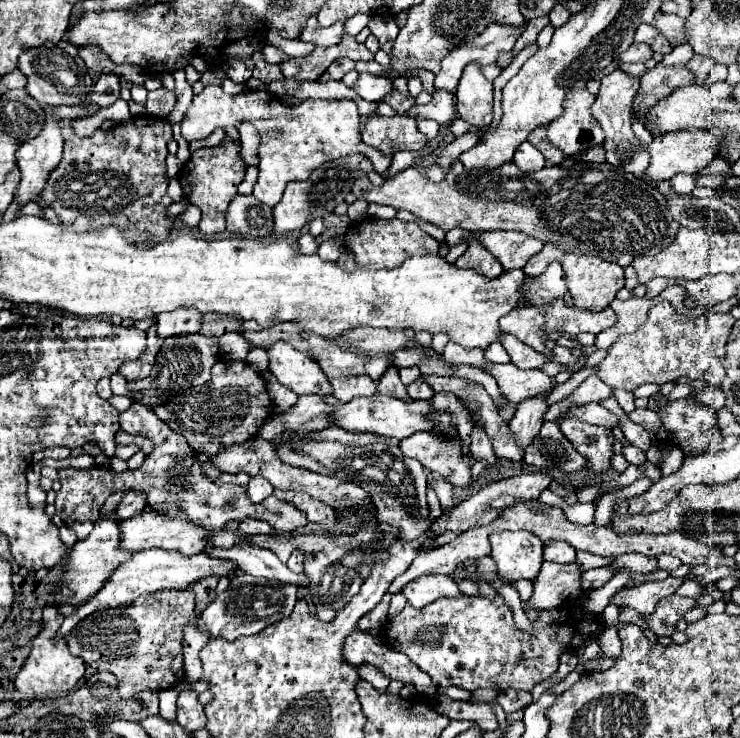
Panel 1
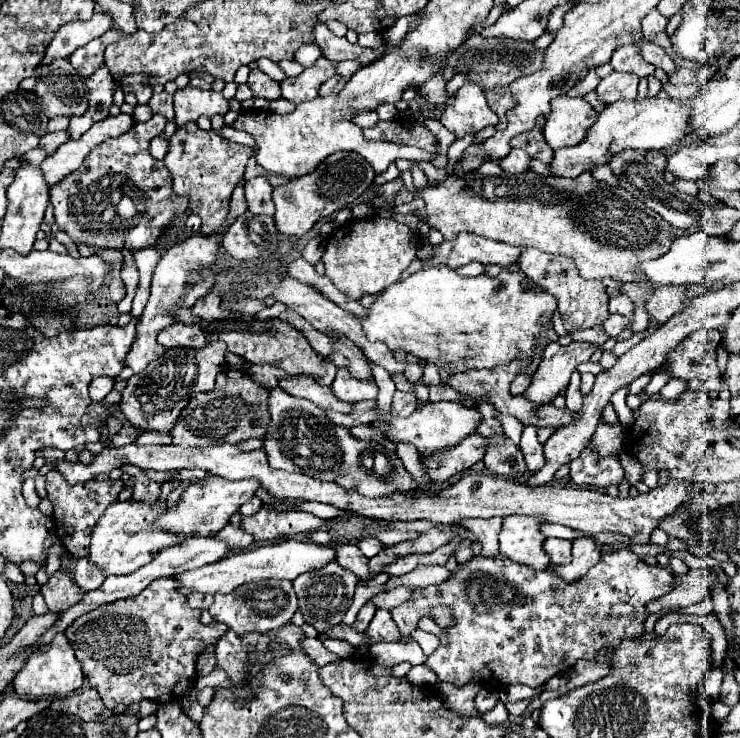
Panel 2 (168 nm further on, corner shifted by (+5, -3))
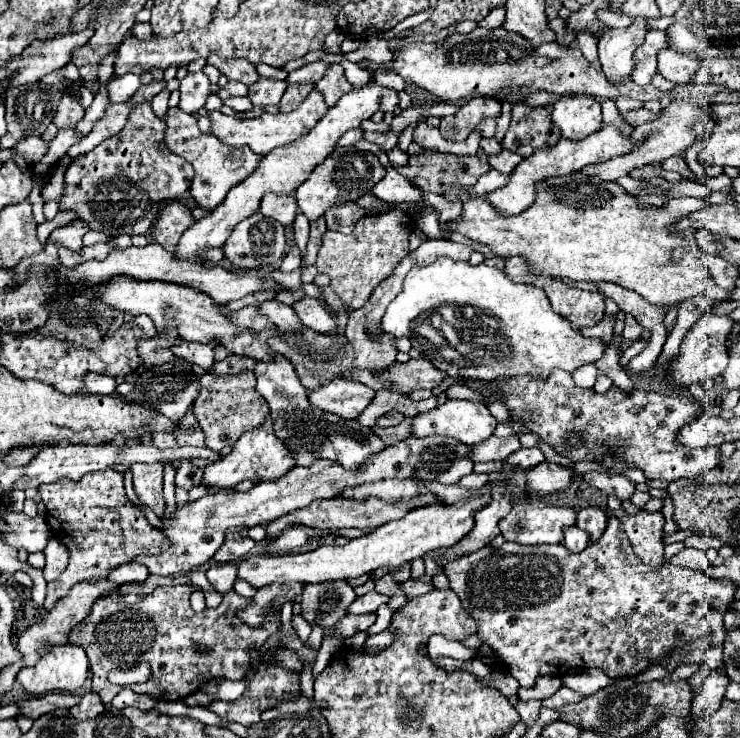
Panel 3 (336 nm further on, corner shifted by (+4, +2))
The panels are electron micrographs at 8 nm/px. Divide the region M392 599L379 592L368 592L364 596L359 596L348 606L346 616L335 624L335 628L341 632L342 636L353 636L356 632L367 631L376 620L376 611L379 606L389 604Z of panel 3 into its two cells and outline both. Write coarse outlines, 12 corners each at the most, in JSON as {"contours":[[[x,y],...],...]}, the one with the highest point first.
{"contours":[[[379,592],[359,596],[348,606],[349,614],[375,613],[392,599]],[[376,613],[349,614],[335,624],[342,636],[367,631]]]}

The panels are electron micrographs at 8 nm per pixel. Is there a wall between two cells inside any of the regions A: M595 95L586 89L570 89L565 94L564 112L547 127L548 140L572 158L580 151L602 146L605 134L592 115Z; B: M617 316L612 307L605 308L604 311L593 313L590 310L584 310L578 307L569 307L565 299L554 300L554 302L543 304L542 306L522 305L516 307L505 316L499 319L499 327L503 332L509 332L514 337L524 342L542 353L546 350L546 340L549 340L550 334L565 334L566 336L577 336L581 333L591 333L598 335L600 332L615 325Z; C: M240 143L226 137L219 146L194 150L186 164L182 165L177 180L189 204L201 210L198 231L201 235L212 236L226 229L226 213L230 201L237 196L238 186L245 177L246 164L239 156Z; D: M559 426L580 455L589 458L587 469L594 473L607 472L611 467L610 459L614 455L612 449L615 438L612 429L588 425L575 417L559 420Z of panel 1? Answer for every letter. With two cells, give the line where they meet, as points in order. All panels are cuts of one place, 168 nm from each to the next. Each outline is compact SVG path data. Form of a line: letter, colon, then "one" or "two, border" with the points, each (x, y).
A: one
B: one
C: one
D: one

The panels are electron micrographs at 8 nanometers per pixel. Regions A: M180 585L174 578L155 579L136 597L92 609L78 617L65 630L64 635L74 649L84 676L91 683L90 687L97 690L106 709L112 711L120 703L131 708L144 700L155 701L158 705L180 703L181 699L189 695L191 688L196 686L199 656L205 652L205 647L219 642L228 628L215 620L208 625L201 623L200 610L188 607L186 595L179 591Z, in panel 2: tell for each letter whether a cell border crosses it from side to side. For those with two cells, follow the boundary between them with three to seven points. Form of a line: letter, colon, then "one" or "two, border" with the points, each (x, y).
A: one

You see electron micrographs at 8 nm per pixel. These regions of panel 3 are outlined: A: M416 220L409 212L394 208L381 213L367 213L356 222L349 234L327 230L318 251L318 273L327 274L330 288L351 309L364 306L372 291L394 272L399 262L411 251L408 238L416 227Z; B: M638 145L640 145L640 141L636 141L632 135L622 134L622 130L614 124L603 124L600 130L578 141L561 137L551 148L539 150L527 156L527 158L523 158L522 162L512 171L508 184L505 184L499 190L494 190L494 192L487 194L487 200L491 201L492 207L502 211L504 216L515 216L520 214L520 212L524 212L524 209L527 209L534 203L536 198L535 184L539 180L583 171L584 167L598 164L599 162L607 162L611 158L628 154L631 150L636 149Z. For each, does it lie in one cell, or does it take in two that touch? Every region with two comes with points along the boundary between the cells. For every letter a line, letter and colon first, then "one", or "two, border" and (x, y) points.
A: one
B: one

